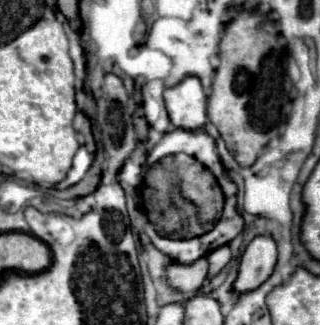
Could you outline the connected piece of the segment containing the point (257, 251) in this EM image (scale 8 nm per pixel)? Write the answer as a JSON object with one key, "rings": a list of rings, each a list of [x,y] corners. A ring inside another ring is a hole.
{"rings":[[[256,236],[244,250],[240,258],[238,278],[232,284],[232,290],[238,294],[252,292],[262,286],[276,266],[276,244],[270,236]]]}

